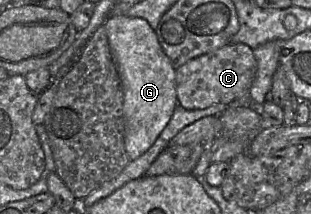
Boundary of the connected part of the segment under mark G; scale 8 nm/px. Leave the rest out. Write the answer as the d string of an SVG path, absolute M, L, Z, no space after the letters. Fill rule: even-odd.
M110 16L104 27L124 94L124 146L129 159L134 160L155 143L178 105L176 70L159 44L155 30L145 19Z

